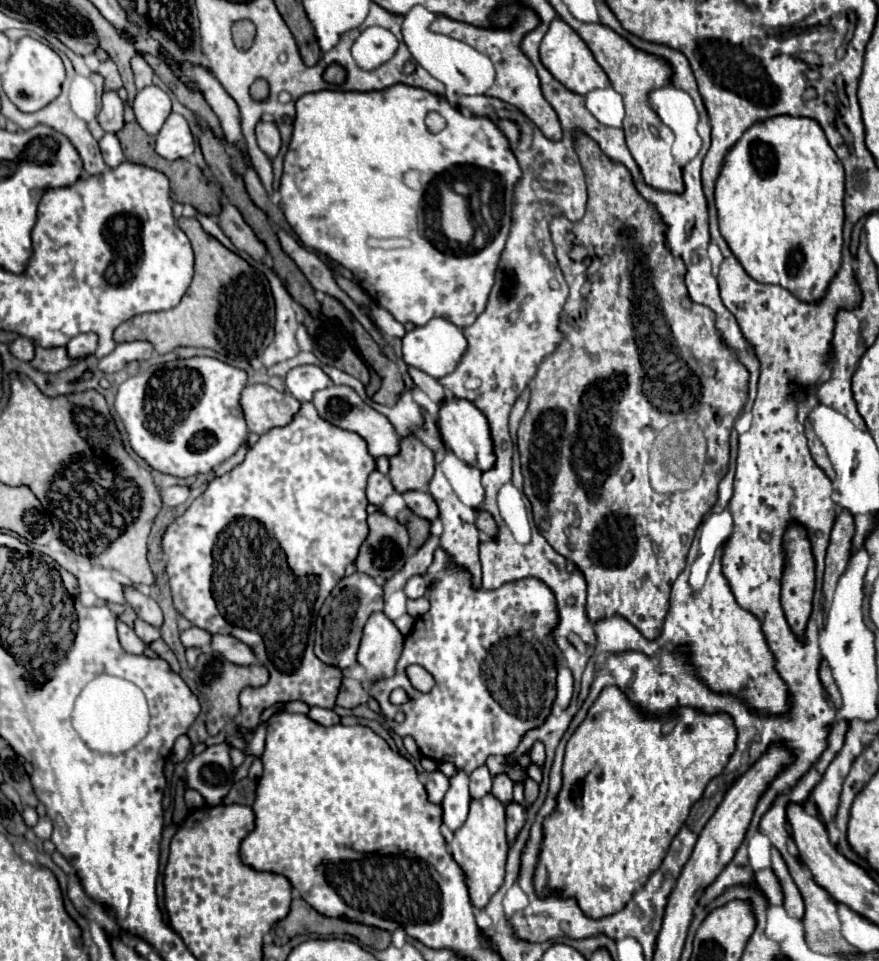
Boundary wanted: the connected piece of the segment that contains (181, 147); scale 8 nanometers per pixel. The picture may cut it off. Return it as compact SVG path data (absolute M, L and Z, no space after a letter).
M172 112L156 136L156 152L166 160L178 160L192 156L196 140L182 114Z

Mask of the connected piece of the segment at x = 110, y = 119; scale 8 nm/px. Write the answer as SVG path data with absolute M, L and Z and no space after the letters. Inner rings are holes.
M104 92L102 110L98 114L98 122L104 132L118 132L124 126L124 102L116 92Z

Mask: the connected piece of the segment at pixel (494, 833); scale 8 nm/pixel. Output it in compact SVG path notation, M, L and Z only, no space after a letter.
M492 794L484 796L482 800L472 800L470 814L468 814L464 826L454 832L450 852L466 874L472 904L478 910L484 910L484 906L488 904L492 894L504 884L504 874L506 874L504 868L506 868L506 854L508 854L504 806Z

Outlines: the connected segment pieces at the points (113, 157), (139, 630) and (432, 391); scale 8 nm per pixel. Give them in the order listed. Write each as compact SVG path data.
M104 134L104 138L100 140L100 150L102 150L104 162L110 168L116 168L124 162L124 152L122 152L122 146L120 146L116 134Z
M140 618L136 620L134 630L136 630L136 634L142 638L142 642L146 642L146 644L150 644L150 642L154 642L154 640L160 638L160 630L154 628L154 626L150 626L150 624L146 624L146 622L140 620Z
M408 368L408 372L410 372L410 376L412 376L414 384L416 384L416 382L420 382L420 390L422 390L422 392L426 392L426 394L436 402L436 404L442 404L442 402L446 400L444 388L438 384L438 380L436 380L436 378L432 378L432 376L428 376L428 374L424 374L424 372L420 372L420 370L416 370L416 368Z

